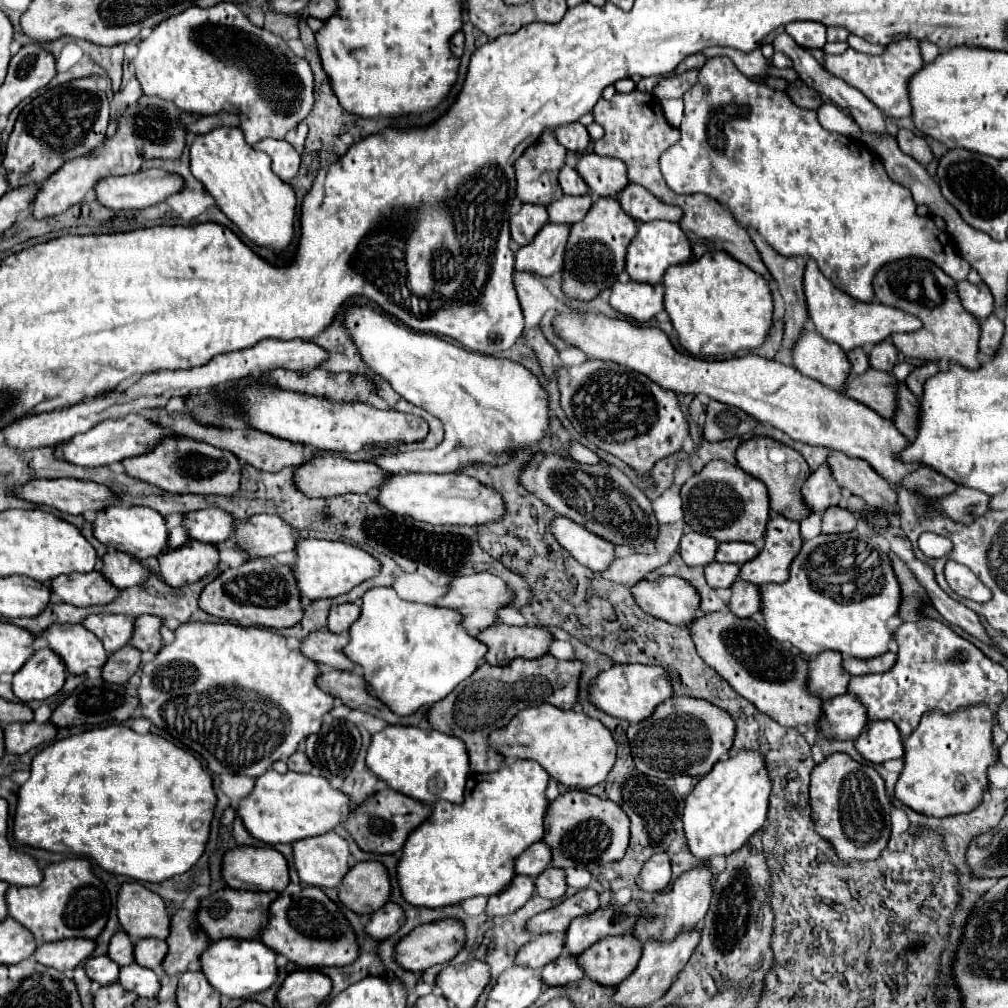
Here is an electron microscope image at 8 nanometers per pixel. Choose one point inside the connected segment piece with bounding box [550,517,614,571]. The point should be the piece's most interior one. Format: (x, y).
(591, 551)

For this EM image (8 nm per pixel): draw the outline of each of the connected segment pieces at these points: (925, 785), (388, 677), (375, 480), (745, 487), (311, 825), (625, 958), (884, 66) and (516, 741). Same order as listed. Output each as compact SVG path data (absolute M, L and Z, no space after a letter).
M982 705L966 709L966 713L954 713L954 717L938 717L938 713L924 717L918 729L904 739L904 769L896 783L896 799L926 817L950 817L974 809L988 785L986 769L998 759L998 749L992 743L992 717L994 713Z
M372 587L362 595L362 615L350 625L350 643L342 651L358 665L356 671L366 681L366 691L372 697L378 697L378 701L382 701L392 713L408 717L420 707L430 707L442 701L458 683L474 673L478 663L484 661L486 645L470 637L466 629L460 627L460 621L462 615L456 615L450 609L404 601L392 587Z
M312 457L312 461L308 461L306 465L300 465L298 469L292 471L292 481L294 487L306 495L306 497L336 497L336 495L346 495L346 493L368 493L372 489L378 489L378 483L382 483L382 479L388 473L382 469L376 469L374 463L368 461L348 461L348 459L340 459L340 457Z
M710 461L700 473L692 475L682 485L682 501L684 501L684 521L698 533L714 537L716 541L744 541L754 543L764 537L766 523L770 519L770 507L768 507L768 493L766 485L762 481L750 477L748 473L742 473L736 465L726 465L724 461Z
M268 769L264 775L256 777L252 793L240 799L236 813L242 819L246 831L266 843L294 843L298 839L316 837L326 831L332 831L350 811L350 799L338 789L332 789L324 777L302 775L288 771L284 775Z
M606 937L586 949L586 953L578 957L578 965L590 981L616 987L634 971L640 955L642 945L634 945L634 937Z
M902 39L898 43L890 43L882 55L864 55L856 53L854 49L844 51L842 55L824 55L824 67L834 77L840 77L858 91L862 91L884 115L906 117L910 115L908 79L924 67L924 61L920 57L918 41Z
M538 705L520 711L506 727L490 733L488 745L504 759L532 759L540 763L550 779L570 789L588 789L602 783L616 761L616 741L598 719L580 711L554 709L552 705Z

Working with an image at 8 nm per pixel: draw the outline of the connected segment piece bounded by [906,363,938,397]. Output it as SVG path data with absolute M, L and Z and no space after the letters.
M924 363L924 365L916 367L916 369L906 377L906 385L908 385L908 389L910 389L916 397L920 397L920 395L922 395L922 385L924 385L924 381L926 381L928 377L936 375L936 373L938 373L938 365L936 365L936 363Z

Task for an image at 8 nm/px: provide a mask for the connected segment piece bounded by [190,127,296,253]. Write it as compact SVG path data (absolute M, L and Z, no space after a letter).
M222 127L214 129L202 137L194 137L190 145L190 169L194 177L206 187L206 191L216 199L222 213L236 223L236 227L256 245L268 247L274 253L288 251L294 239L294 217L296 217L296 195L288 183L278 181L274 171L270 169L270 157L266 153L258 153L246 141L242 141L242 131L238 127Z

